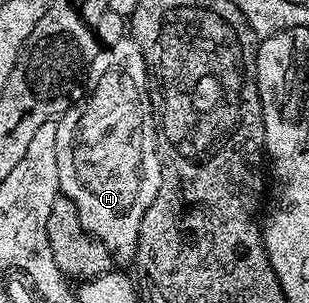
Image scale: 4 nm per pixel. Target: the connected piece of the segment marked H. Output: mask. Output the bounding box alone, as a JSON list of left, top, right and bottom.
[56,37,163,261]

